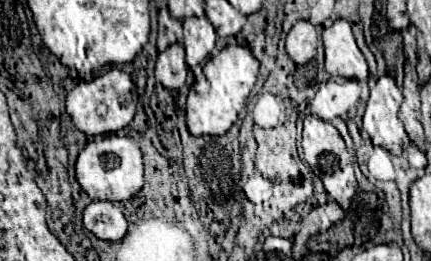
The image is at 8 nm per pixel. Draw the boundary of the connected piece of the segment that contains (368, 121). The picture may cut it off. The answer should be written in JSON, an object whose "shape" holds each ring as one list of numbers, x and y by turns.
{"shape":[[384,75,377,79,377,85,371,89,363,115,363,129,369,133,373,145,383,147,393,155,401,155,405,137,403,123,397,117,401,101,403,95,397,89,394,78]]}

